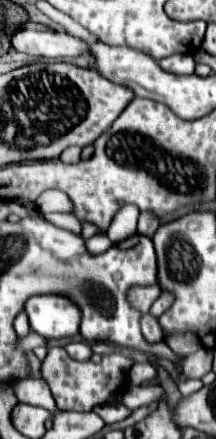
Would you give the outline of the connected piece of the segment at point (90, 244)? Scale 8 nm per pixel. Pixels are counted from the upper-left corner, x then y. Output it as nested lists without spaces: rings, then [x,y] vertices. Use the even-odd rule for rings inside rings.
[[[95,234],[89,240],[85,240],[85,248],[89,250],[89,254],[103,254],[109,246],[111,240],[107,238],[107,234]]]

